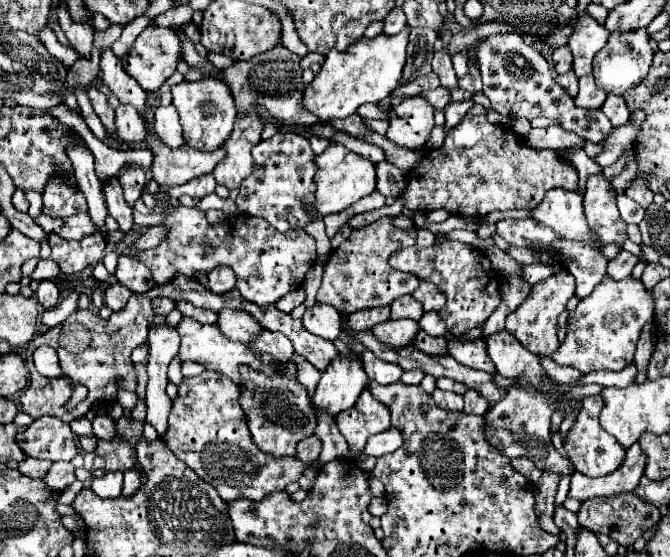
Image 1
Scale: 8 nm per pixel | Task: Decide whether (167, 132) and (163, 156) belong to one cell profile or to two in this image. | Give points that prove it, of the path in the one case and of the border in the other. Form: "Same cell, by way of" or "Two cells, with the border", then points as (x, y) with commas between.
Two cells, with the border (154, 131), (158, 135), (158, 138), (164, 144), (166, 144), (166, 146), (169, 146), (170, 148), (179, 148), (180, 146), (183, 146), (185, 143)

